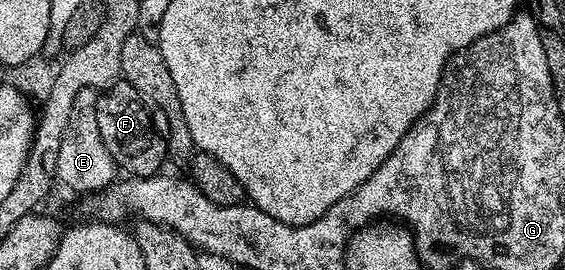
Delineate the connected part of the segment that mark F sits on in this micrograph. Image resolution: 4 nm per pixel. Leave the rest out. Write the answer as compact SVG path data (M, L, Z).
M115 81L99 94L96 105L96 125L100 125L100 137L113 157L115 164L135 179L147 179L149 175L163 170L162 162L167 162L166 140L156 126L156 120L140 93L132 84Z

